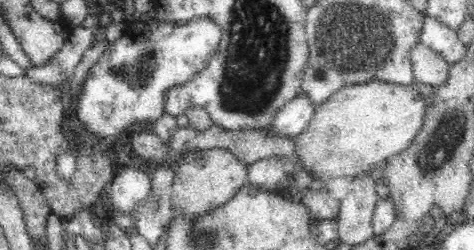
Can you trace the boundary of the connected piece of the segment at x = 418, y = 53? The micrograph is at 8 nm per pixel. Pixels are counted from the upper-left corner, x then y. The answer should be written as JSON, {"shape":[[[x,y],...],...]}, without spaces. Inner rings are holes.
{"shape":[[[421,42],[411,48],[410,61],[413,65],[414,80],[421,84],[437,87],[443,84],[448,76],[450,64],[445,62],[438,52]]]}

